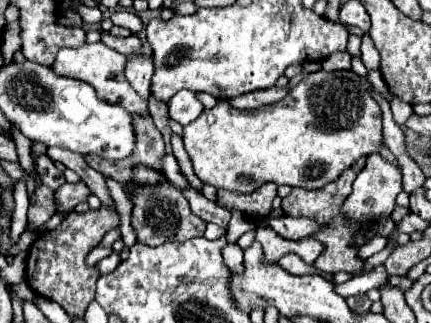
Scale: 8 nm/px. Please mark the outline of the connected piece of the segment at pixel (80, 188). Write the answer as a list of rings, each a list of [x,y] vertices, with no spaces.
[[[79,181],[79,183],[63,183],[57,191],[55,191],[55,203],[57,203],[57,213],[67,213],[71,211],[77,203],[87,201],[89,195],[89,187]]]

